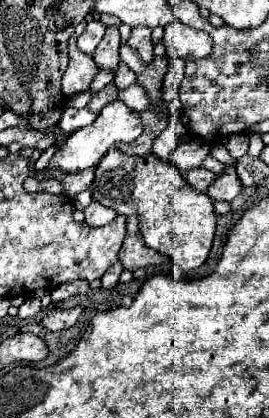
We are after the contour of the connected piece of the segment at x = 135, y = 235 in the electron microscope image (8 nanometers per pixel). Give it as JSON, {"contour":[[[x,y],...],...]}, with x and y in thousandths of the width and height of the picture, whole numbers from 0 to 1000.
{"contour":[[[480,519],[472,524],[472,567],[442,600],[442,624],[457,629],[465,644],[509,648],[517,639],[599,634],[599,629],[621,629],[628,620],[606,605],[546,596],[546,586],[532,581],[524,553],[517,553],[517,529],[502,519]]]}

